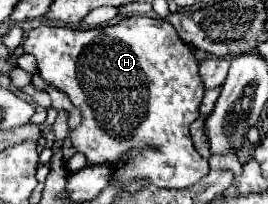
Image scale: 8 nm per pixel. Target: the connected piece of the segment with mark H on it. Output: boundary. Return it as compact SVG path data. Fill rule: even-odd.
M130 16L114 26L88 30L44 24L26 34L22 48L26 54L36 56L40 76L50 86L66 92L70 102L82 110L82 124L70 132L76 152L82 152L90 164L118 162L114 184L144 176L160 188L186 188L208 174L208 162L194 150L188 130L198 118L198 104L204 96L204 86L198 76L198 58L194 50L178 38L168 20Z

